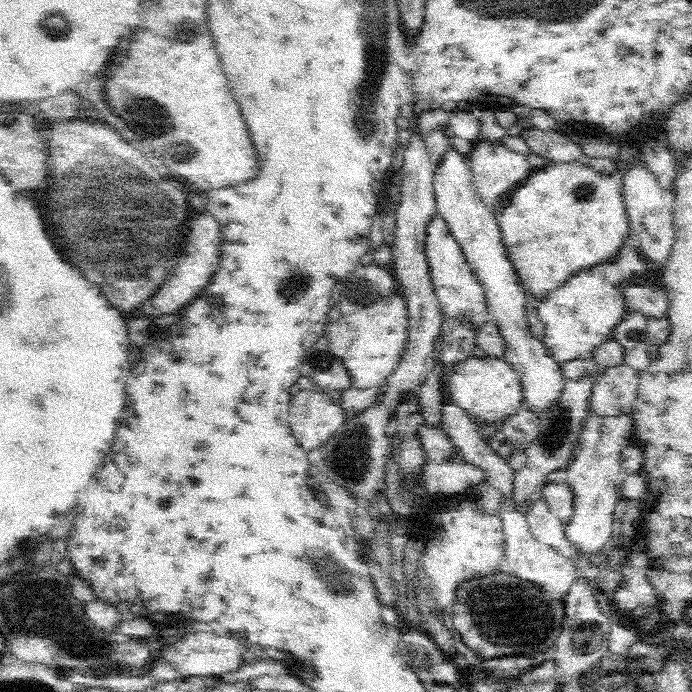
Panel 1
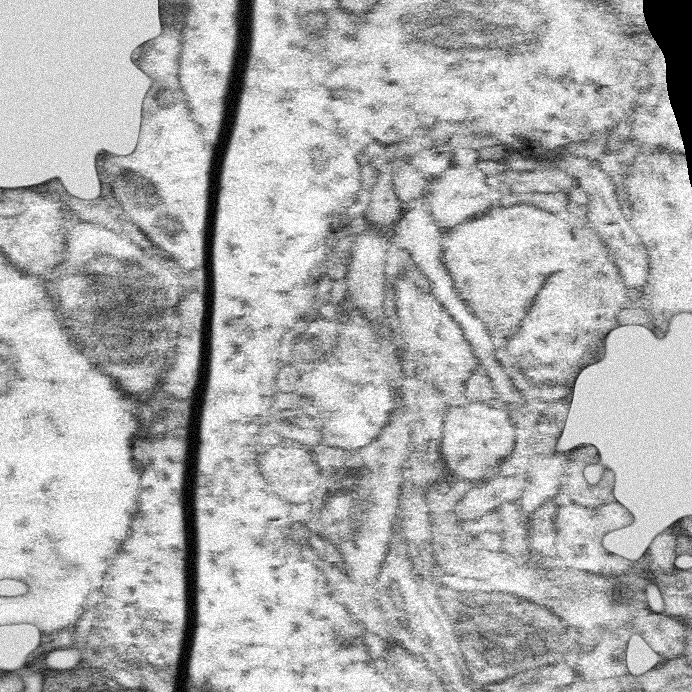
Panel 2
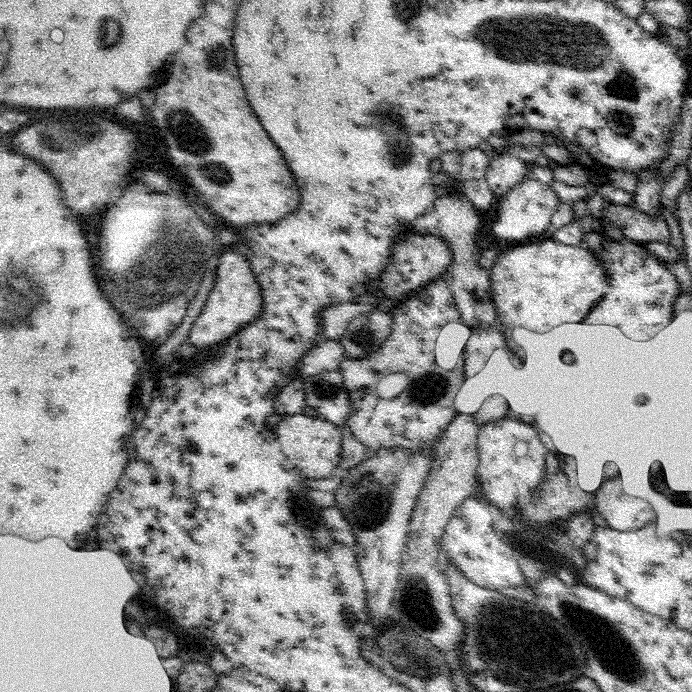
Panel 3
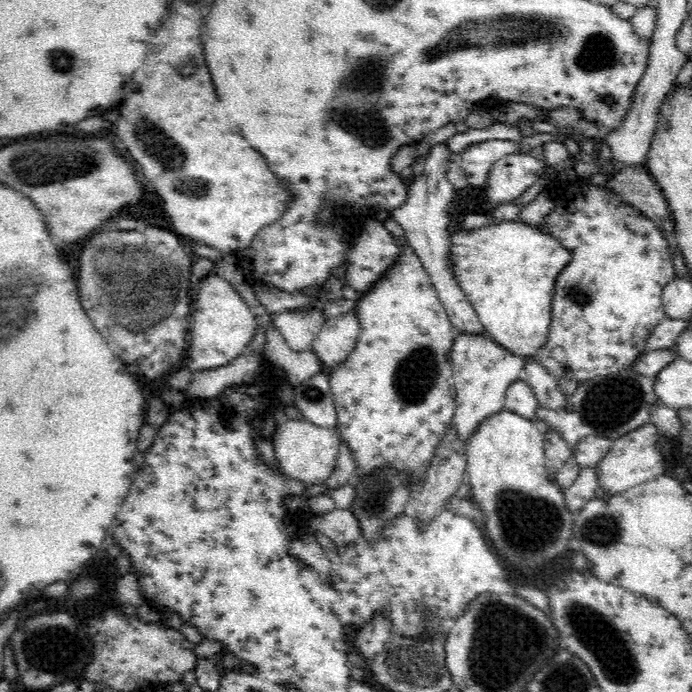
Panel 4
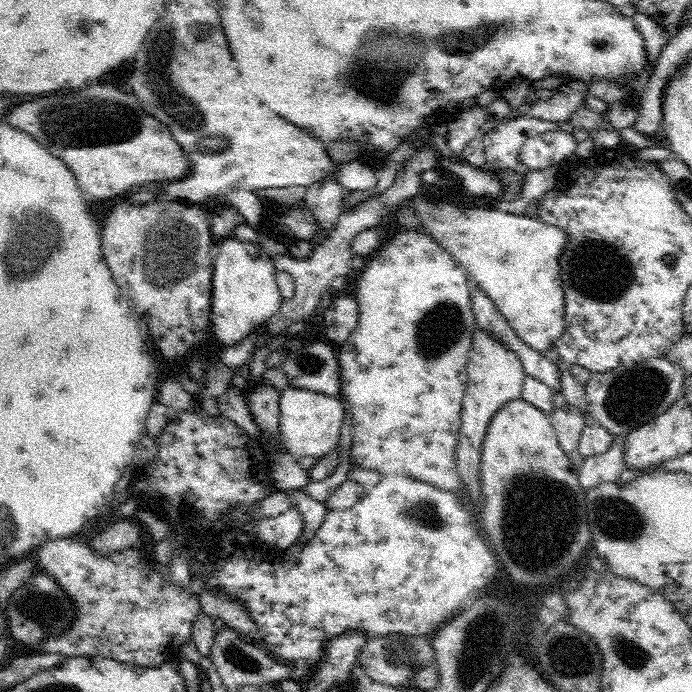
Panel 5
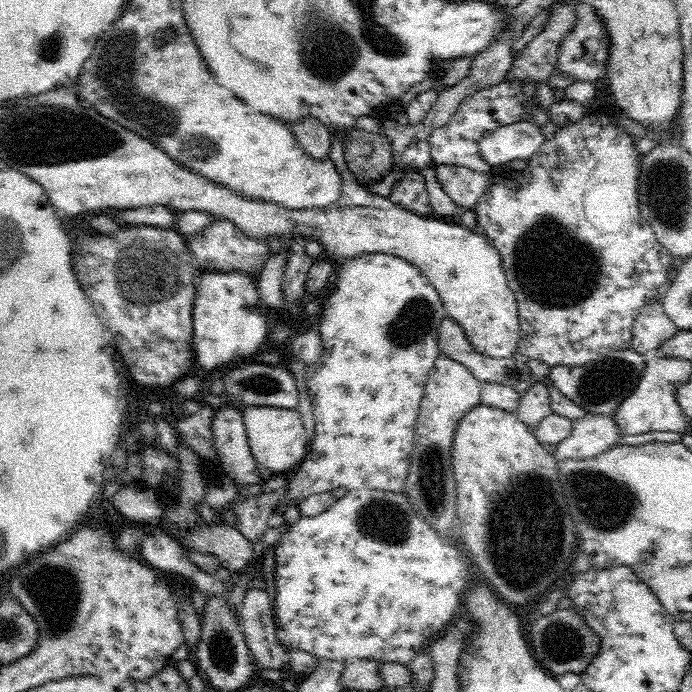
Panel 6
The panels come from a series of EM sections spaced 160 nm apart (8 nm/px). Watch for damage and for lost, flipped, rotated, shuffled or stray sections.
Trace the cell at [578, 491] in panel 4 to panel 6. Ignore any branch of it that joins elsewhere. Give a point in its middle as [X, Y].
[595, 433]

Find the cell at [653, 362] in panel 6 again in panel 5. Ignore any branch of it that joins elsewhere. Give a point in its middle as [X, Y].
[673, 435]

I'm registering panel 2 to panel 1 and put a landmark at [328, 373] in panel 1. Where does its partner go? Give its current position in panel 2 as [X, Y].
[308, 428]

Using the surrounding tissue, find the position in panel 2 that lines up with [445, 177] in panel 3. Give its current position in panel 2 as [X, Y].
[369, 178]

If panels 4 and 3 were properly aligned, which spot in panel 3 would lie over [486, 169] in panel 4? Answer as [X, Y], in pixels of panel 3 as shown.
[505, 188]

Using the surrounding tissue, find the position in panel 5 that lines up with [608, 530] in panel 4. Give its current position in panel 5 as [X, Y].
[618, 519]

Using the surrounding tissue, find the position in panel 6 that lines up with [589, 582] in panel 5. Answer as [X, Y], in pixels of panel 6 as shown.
[573, 567]

